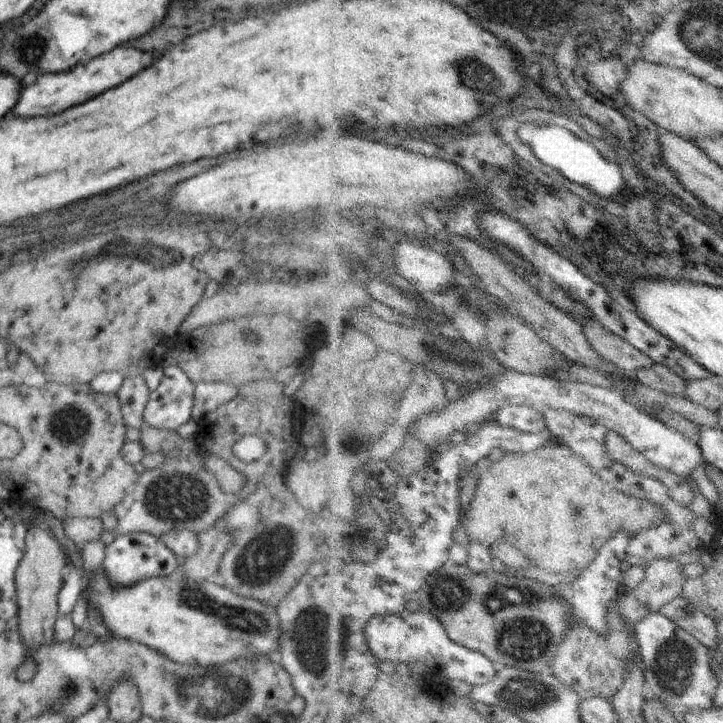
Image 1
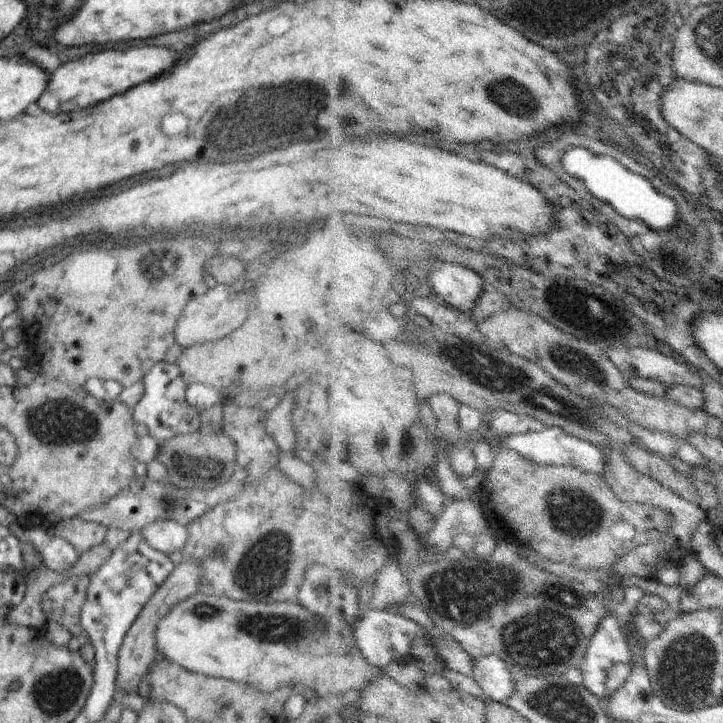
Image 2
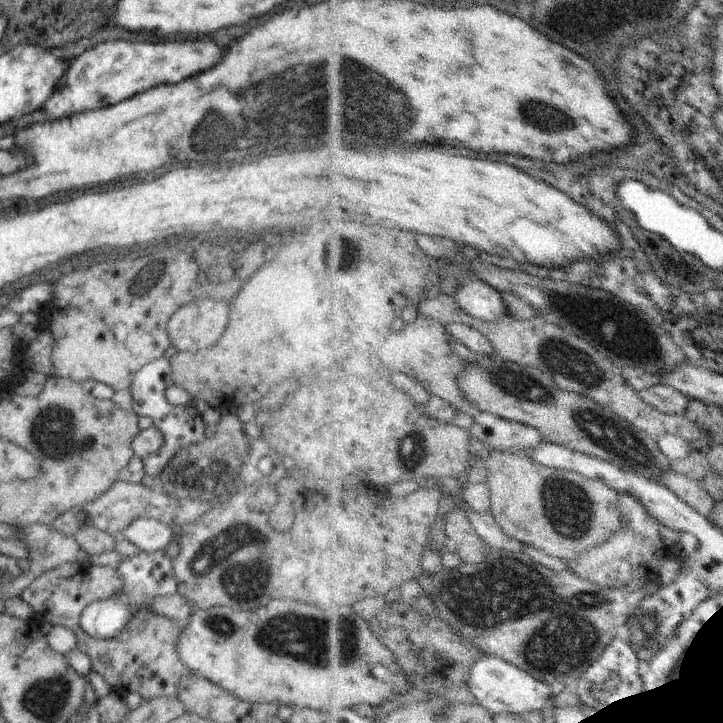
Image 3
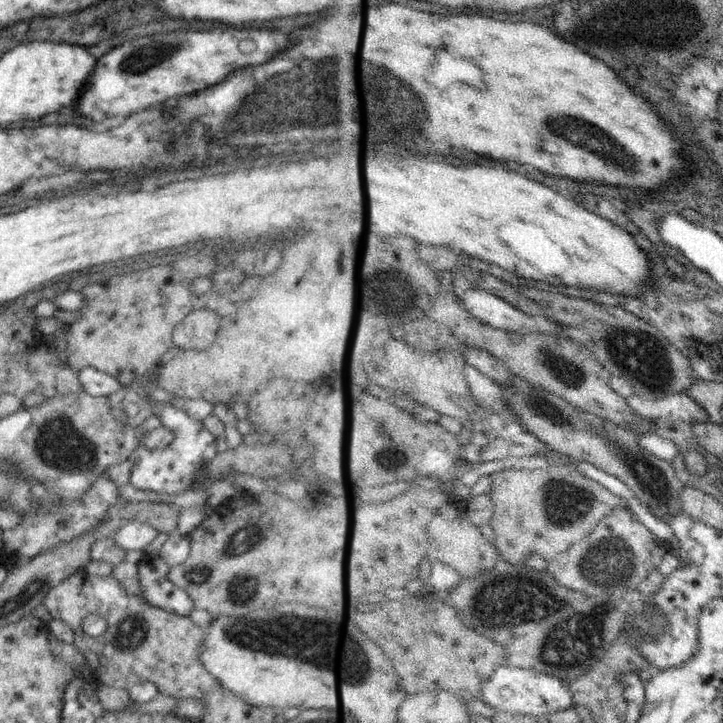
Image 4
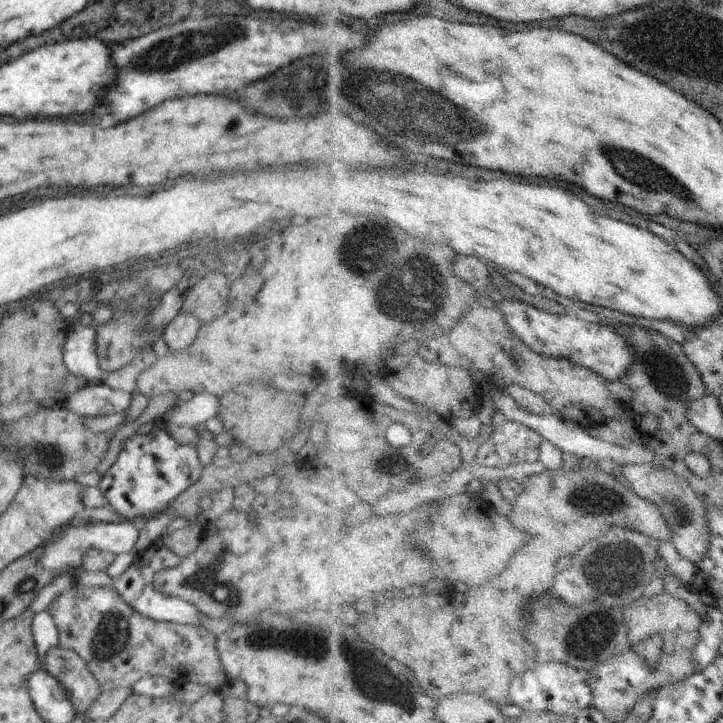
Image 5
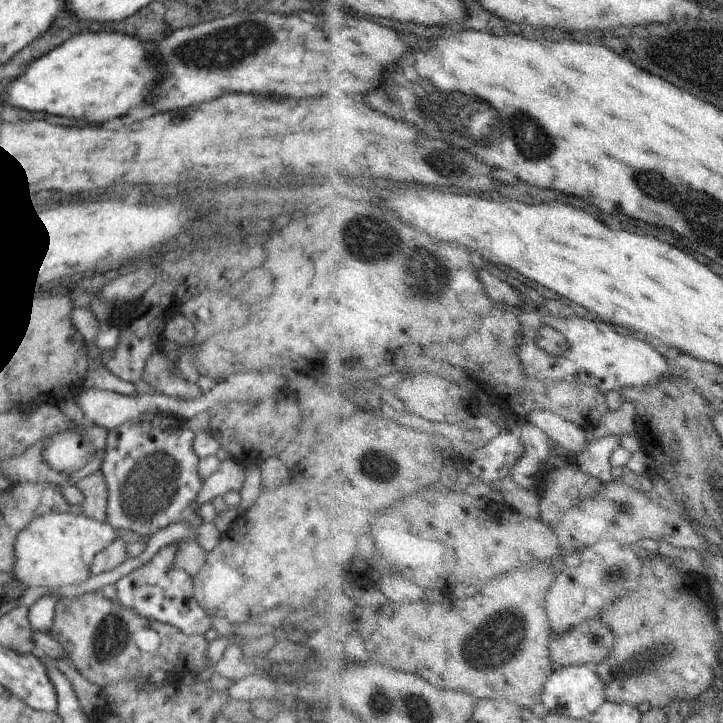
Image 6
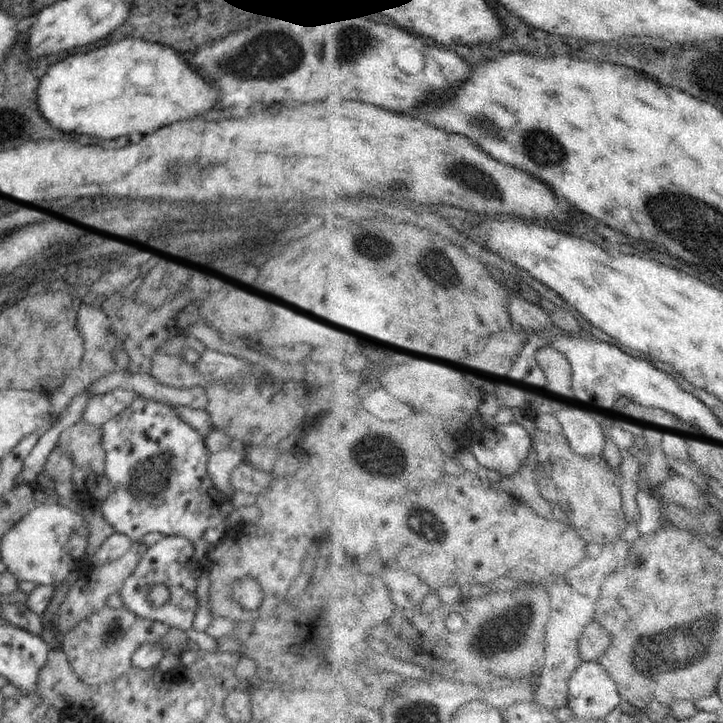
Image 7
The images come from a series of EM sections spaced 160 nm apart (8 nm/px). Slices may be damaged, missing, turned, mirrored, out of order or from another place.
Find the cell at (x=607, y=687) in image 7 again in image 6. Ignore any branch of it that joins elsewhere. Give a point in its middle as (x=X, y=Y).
(x=578, y=691)

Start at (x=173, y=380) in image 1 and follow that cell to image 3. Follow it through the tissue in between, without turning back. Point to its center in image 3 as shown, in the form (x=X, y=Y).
(x=182, y=426)

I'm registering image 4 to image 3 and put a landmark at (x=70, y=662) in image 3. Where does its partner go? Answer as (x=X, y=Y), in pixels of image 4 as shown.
(x=76, y=662)

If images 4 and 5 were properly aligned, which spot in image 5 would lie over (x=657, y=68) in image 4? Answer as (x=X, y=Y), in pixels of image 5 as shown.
(x=663, y=68)

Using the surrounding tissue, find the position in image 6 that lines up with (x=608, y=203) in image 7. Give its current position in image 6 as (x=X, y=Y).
(x=611, y=194)

